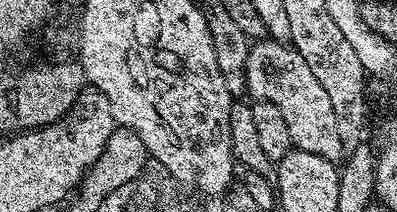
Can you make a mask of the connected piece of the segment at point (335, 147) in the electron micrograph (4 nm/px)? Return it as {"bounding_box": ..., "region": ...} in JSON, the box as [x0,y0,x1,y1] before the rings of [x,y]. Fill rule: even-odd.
{"bounding_box":[245,39,345,163],"region":[[[270,39],[254,42],[248,51],[245,85],[246,92],[250,96],[253,95],[254,100],[269,100],[283,114],[287,129],[290,130],[293,147],[296,150],[315,153],[316,156],[321,156],[332,163],[338,162],[344,156],[345,150],[339,138],[339,129],[336,128],[331,100],[328,99],[328,94],[324,92],[323,85],[316,80],[315,73],[312,73],[311,69],[308,68],[307,61],[304,61],[302,55],[290,44]]]}

